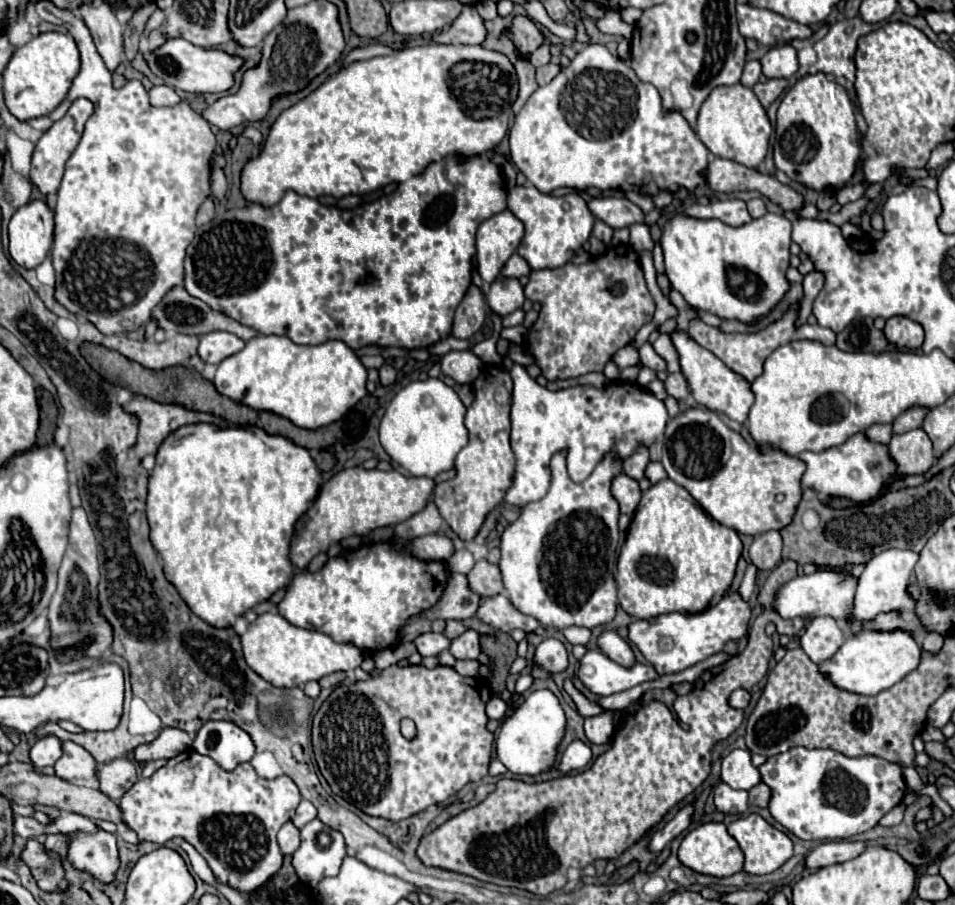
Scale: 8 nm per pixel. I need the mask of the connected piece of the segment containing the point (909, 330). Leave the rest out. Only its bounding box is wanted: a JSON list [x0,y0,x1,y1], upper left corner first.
[883,316,925,350]

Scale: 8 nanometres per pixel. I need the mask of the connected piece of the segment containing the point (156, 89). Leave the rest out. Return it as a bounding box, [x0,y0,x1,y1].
[149,84,179,106]

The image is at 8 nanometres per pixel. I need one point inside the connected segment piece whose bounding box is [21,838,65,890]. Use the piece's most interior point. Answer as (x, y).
(49, 875)

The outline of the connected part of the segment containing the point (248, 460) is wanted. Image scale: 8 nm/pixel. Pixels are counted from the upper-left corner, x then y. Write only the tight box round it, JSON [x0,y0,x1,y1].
[147,422,321,628]

